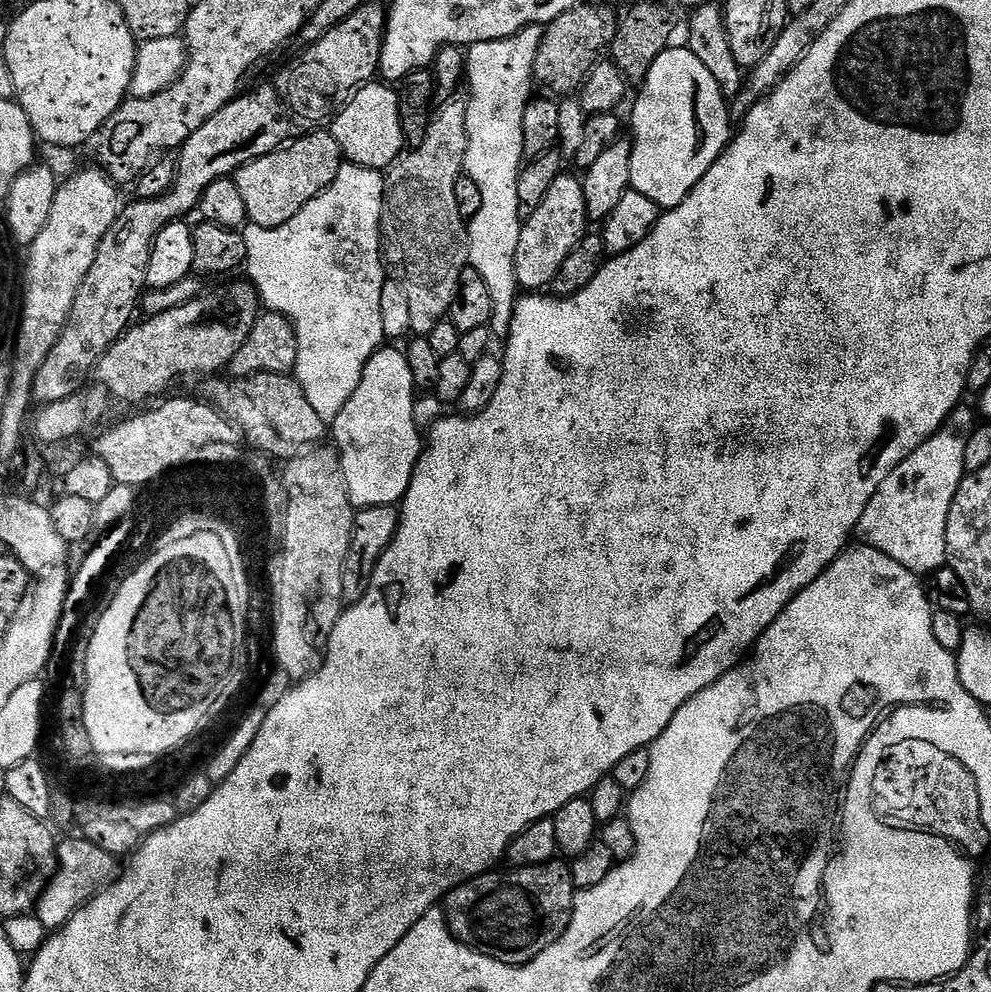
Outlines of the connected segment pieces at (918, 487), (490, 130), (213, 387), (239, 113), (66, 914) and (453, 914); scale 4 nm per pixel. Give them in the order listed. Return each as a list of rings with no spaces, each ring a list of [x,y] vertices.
[[[967,406],[954,409],[946,418],[946,422],[938,431],[914,454],[910,454],[897,466],[878,486],[878,494],[870,498],[866,510],[862,510],[862,518],[858,529],[858,536],[861,536],[863,543],[869,548],[886,554],[886,558],[894,558],[906,570],[917,574],[931,574],[934,570],[945,567],[948,563],[946,554],[946,518],[950,514],[950,506],[954,502],[954,494],[958,486],[964,481],[966,475],[964,470],[964,459],[966,458],[966,442],[970,438],[974,427],[972,412]]]
[[[529,24],[518,34],[505,40],[478,42],[466,52],[466,88],[472,97],[466,103],[466,158],[463,171],[482,190],[482,210],[468,225],[468,262],[471,268],[482,274],[494,302],[492,335],[507,337],[510,322],[514,318],[518,285],[514,270],[514,254],[520,241],[522,213],[518,202],[518,178],[525,159],[522,138],[522,118],[528,101],[533,99],[534,77],[532,67],[538,54],[544,28]]]
[[[263,372],[253,376],[220,379],[224,378],[203,381],[203,399],[227,416],[243,433],[249,445],[279,458],[295,458],[323,441],[320,439],[324,436],[324,430],[326,434],[326,422],[318,418],[302,386],[291,375]]]
[[[366,2],[357,12],[350,14],[350,18],[334,26],[321,40],[311,41],[307,45],[308,49],[297,58],[296,64],[282,69],[257,92],[252,92],[249,96],[237,95],[226,107],[218,110],[218,114],[198,126],[198,130],[194,130],[194,134],[190,134],[190,138],[178,150],[180,164],[178,160],[178,171],[167,192],[149,200],[136,198],[133,199],[133,204],[125,203],[121,207],[114,226],[106,230],[106,238],[102,238],[98,246],[98,254],[94,254],[94,266],[90,266],[90,274],[86,274],[74,298],[74,306],[58,342],[54,342],[50,354],[46,354],[42,366],[36,372],[32,395],[41,405],[62,402],[77,395],[81,391],[79,388],[95,373],[99,360],[110,350],[112,344],[128,331],[134,320],[132,315],[136,308],[138,312],[138,305],[146,292],[150,254],[156,235],[167,224],[184,220],[191,212],[195,213],[200,207],[200,196],[206,194],[206,186],[210,186],[210,182],[235,177],[237,170],[246,166],[246,162],[262,158],[275,148],[283,148],[285,144],[299,140],[301,136],[307,136],[309,132],[315,132],[321,126],[327,125],[358,89],[373,83],[380,66],[380,51],[384,45],[384,28],[387,24],[388,8]]]
[[[61,839],[58,844],[56,874],[40,895],[40,901],[34,909],[34,914],[42,922],[42,926],[49,930],[62,927],[78,909],[83,908],[92,897],[103,892],[112,883],[118,872],[116,864],[117,861],[111,854],[94,846],[88,840]]]
[[[554,859],[548,864],[512,868],[508,872],[493,870],[460,884],[442,901],[448,929],[467,948],[498,962],[530,963],[546,946],[554,946],[570,926],[578,889],[572,882],[571,867],[560,863],[564,862]]]

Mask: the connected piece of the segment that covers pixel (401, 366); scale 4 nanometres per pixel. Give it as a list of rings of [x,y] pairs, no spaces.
[[[388,346],[392,348],[382,348],[375,352],[375,350],[367,357],[368,362],[361,367],[360,379],[357,381],[354,394],[347,400],[346,406],[339,411],[338,418],[333,420],[331,425],[334,432],[334,446],[340,455],[340,461],[342,462],[343,476],[346,478],[347,492],[350,494],[350,500],[355,509],[369,508],[370,506],[376,505],[388,505],[399,503],[409,488],[409,484],[413,478],[413,470],[416,469],[417,462],[420,460],[420,455],[423,452],[424,438],[421,429],[417,426],[416,420],[416,401],[418,399],[418,389],[416,383],[413,380],[411,373],[409,360],[405,351],[394,349],[397,347]]]

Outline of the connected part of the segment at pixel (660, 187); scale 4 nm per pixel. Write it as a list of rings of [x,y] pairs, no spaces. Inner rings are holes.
[[[669,46],[654,58],[632,108],[631,191],[646,194],[661,210],[676,208],[684,201],[706,170],[724,155],[734,135],[730,104],[714,82],[714,74],[687,46],[676,47]]]

